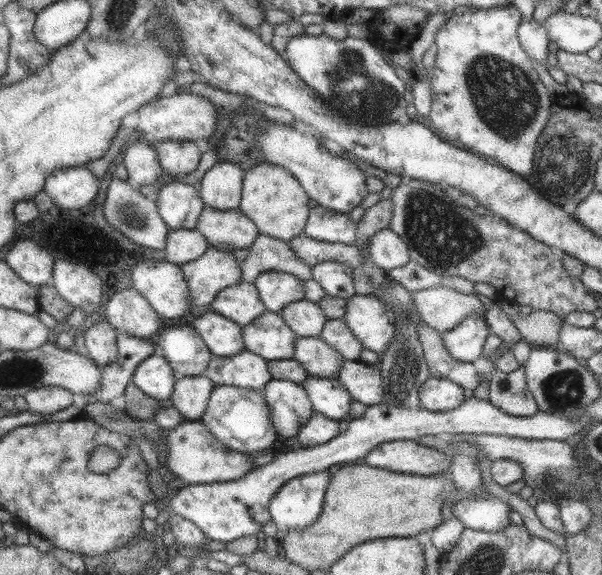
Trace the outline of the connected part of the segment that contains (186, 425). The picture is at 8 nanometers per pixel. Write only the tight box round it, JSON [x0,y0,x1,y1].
[165,420,253,484]

